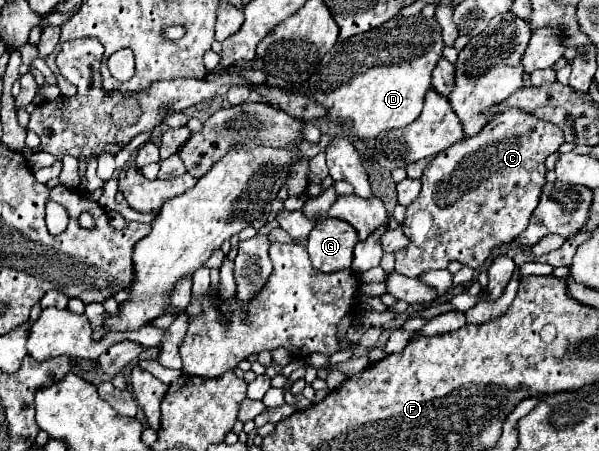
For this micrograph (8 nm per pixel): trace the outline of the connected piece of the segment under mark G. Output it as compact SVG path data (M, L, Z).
M320 218L308 236L306 248L316 270L336 272L350 268L356 242L358 232L350 224L338 218Z

